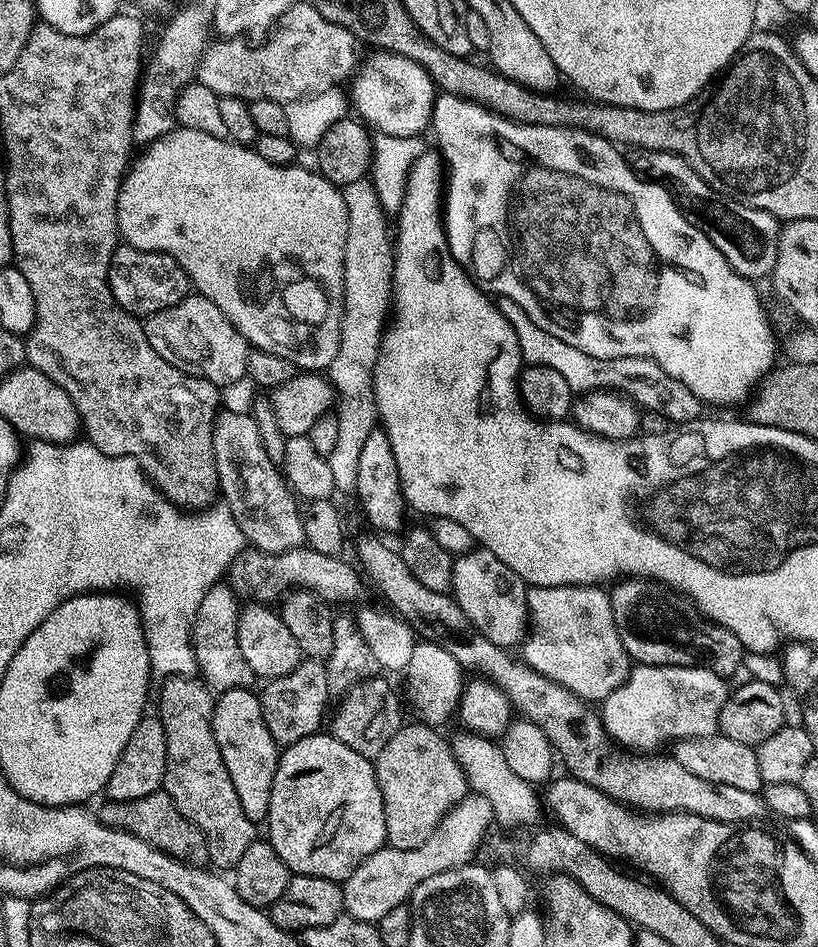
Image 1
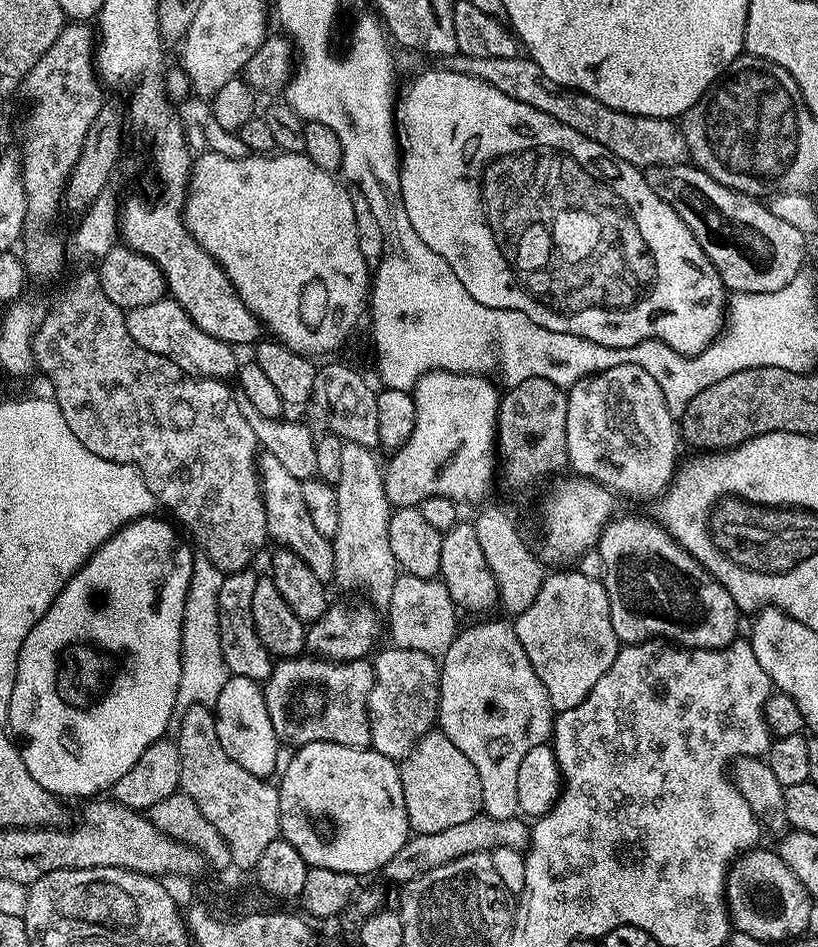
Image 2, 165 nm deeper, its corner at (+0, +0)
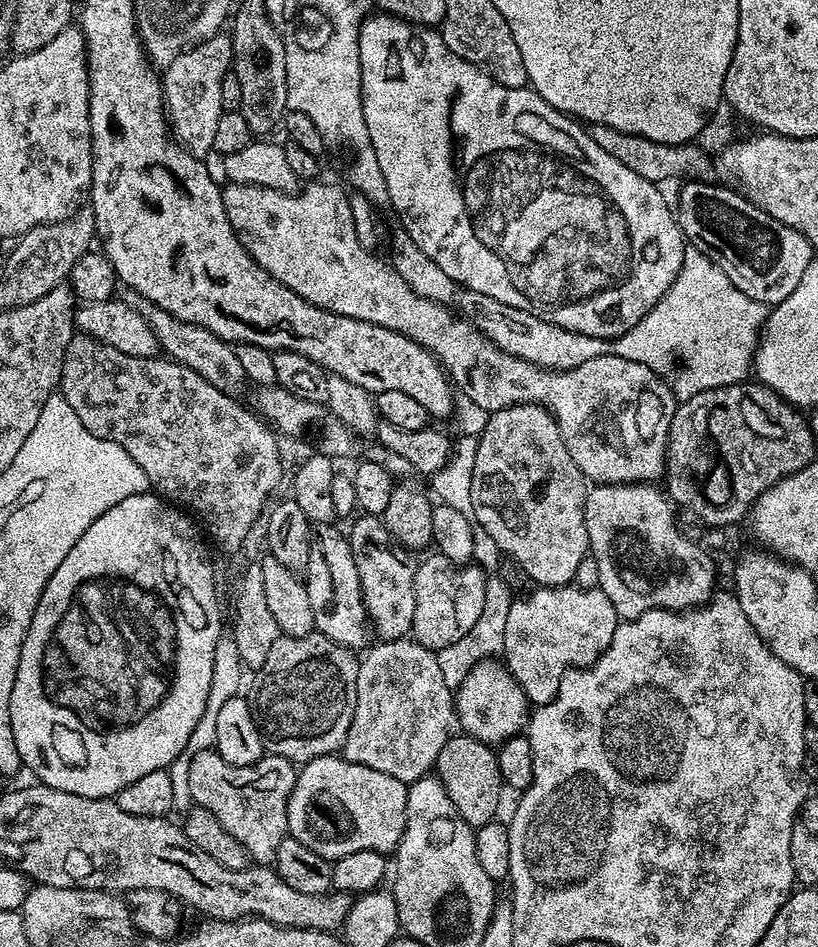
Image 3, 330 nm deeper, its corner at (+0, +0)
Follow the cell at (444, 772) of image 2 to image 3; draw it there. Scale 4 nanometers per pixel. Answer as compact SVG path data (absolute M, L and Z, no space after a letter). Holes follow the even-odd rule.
M452 734L442 746L441 753L438 754L434 772L440 777L442 786L446 786L446 794L450 798L450 802L454 802L458 814L462 814L462 818L473 830L480 828L483 824L491 824L497 819L496 811L500 808L502 781L500 767L496 761L496 752L489 745L483 744L482 741L478 741L472 736Z

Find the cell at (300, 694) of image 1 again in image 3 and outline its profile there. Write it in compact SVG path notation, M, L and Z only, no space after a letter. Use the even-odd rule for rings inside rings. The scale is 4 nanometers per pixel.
M360 514L351 521L351 524L352 532L350 531L348 536L348 545L352 547L354 562L358 566L358 578L364 595L364 611L371 627L381 641L407 637L412 630L416 606L414 560L411 560L408 557L411 555L408 554L395 556L392 553L399 553L401 546L392 537L390 530L386 530L381 517Z

